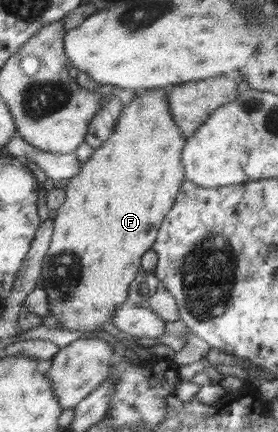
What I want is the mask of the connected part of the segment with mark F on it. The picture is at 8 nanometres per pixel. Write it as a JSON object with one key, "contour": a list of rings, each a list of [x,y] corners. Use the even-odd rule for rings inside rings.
{"contour":[[[144,91],[143,95],[136,95],[123,109],[121,117],[118,118],[117,127],[105,141],[103,147],[96,149],[92,156],[81,166],[80,172],[69,180],[65,186],[65,201],[55,210],[55,231],[52,235],[52,244],[48,249],[43,262],[42,283],[49,294],[50,313],[49,315],[58,319],[60,328],[81,330],[83,333],[95,333],[97,327],[110,323],[114,311],[122,306],[122,303],[129,301],[130,285],[134,282],[137,274],[142,269],[142,257],[152,249],[162,224],[170,214],[171,208],[175,205],[178,195],[182,193],[182,185],[186,180],[186,171],[183,165],[183,151],[186,147],[186,137],[183,137],[181,128],[177,127],[173,115],[171,115],[167,95],[162,91],[149,93]]]}

